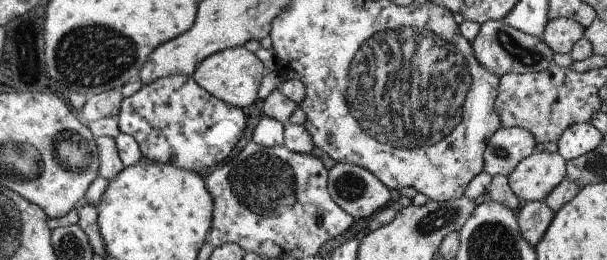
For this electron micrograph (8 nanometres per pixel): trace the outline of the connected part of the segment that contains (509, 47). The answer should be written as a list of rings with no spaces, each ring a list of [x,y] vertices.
[[[487,20],[480,24],[479,33],[473,38],[472,48],[477,61],[498,76],[537,73],[555,65],[554,51],[543,40],[515,29],[503,20]]]

